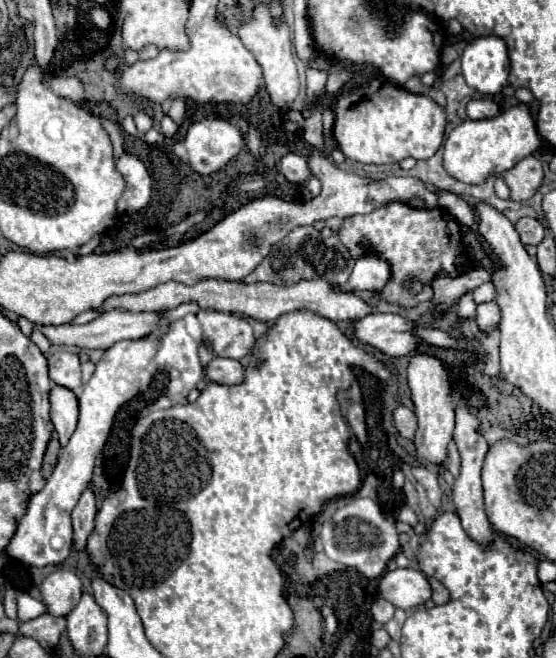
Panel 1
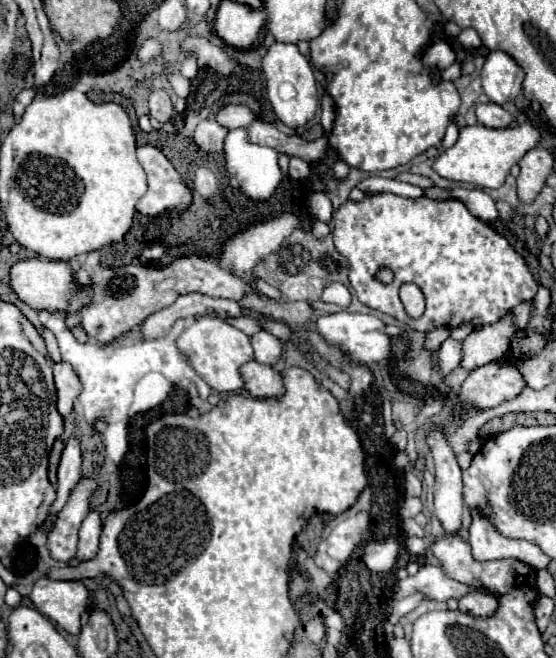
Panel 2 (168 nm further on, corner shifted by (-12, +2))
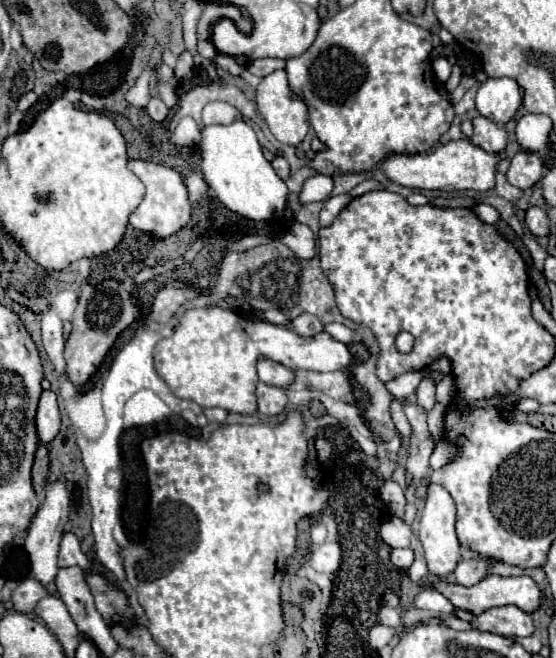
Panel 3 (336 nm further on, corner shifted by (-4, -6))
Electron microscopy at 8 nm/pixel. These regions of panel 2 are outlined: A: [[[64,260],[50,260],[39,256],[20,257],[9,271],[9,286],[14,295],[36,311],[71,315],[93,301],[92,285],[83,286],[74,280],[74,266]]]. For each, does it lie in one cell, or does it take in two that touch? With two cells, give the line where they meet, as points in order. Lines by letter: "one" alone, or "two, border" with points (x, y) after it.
A: one

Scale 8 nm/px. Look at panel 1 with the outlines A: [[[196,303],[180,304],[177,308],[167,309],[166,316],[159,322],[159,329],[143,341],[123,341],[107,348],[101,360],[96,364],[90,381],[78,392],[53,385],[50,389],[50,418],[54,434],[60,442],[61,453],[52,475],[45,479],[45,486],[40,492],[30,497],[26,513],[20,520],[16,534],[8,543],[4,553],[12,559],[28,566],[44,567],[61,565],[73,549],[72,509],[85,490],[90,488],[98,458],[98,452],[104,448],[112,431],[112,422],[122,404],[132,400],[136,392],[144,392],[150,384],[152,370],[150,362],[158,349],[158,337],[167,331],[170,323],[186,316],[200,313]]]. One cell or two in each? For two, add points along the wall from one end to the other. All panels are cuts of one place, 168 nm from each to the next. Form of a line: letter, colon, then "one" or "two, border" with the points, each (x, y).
A: two, border (76, 392), (77, 422), (63, 449)

